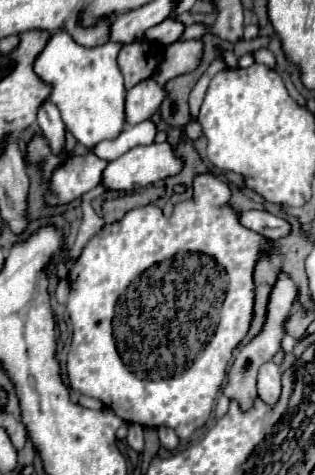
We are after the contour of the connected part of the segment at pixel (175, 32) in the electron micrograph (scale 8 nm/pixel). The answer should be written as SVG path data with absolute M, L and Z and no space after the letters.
M166 19L160 25L148 29L146 31L146 37L150 41L158 43L158 45L170 45L170 43L174 43L182 35L182 31L184 31L184 25L182 23L178 23L174 19Z

